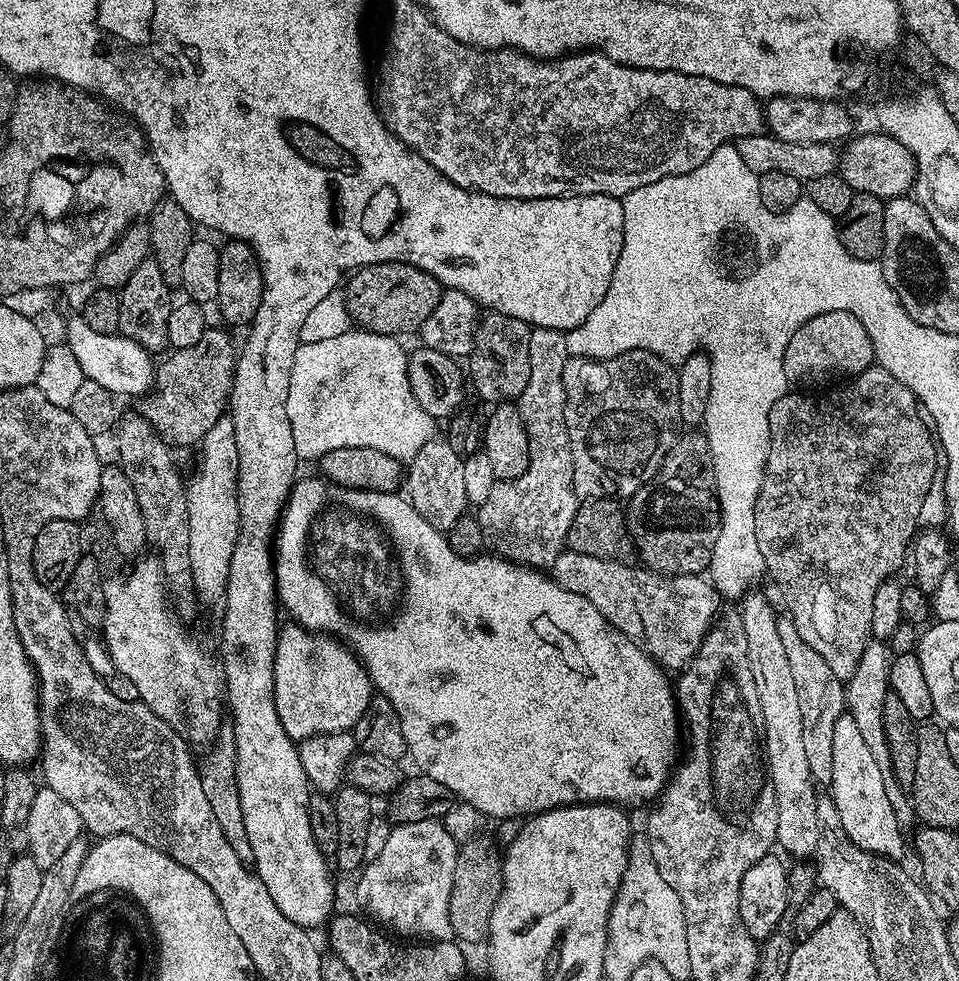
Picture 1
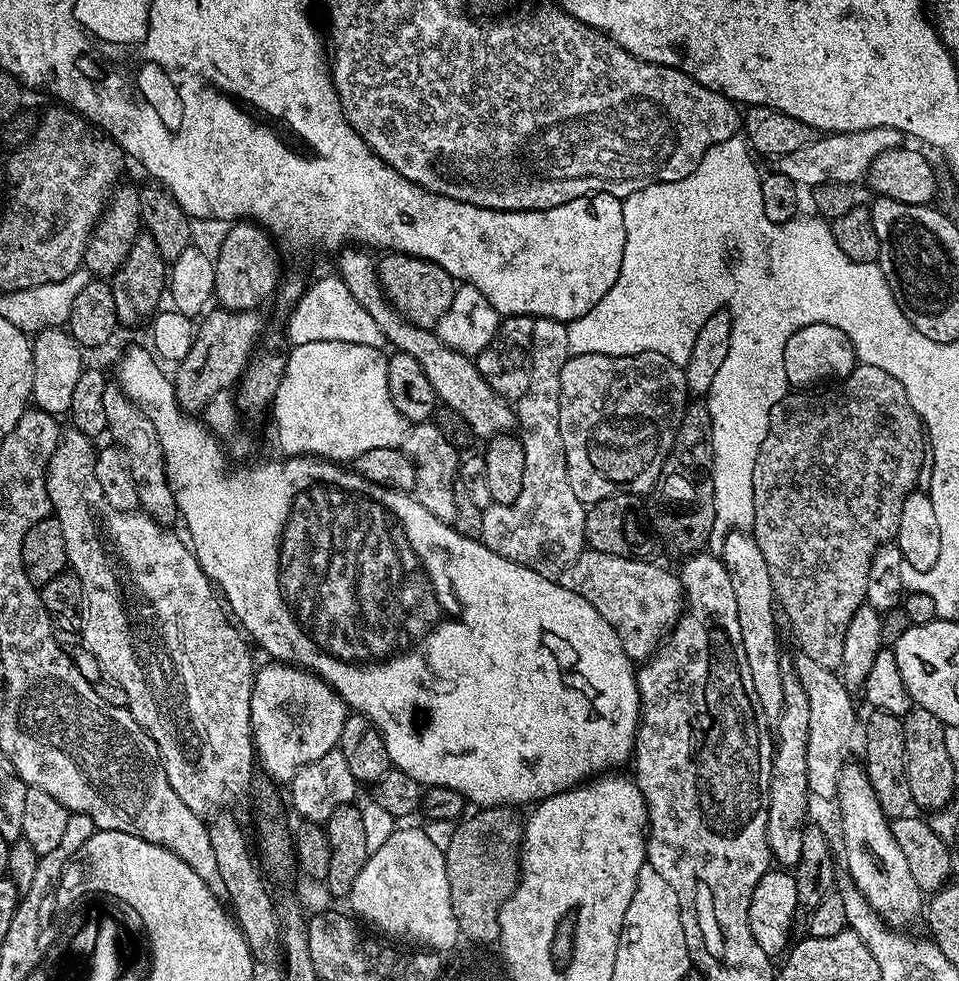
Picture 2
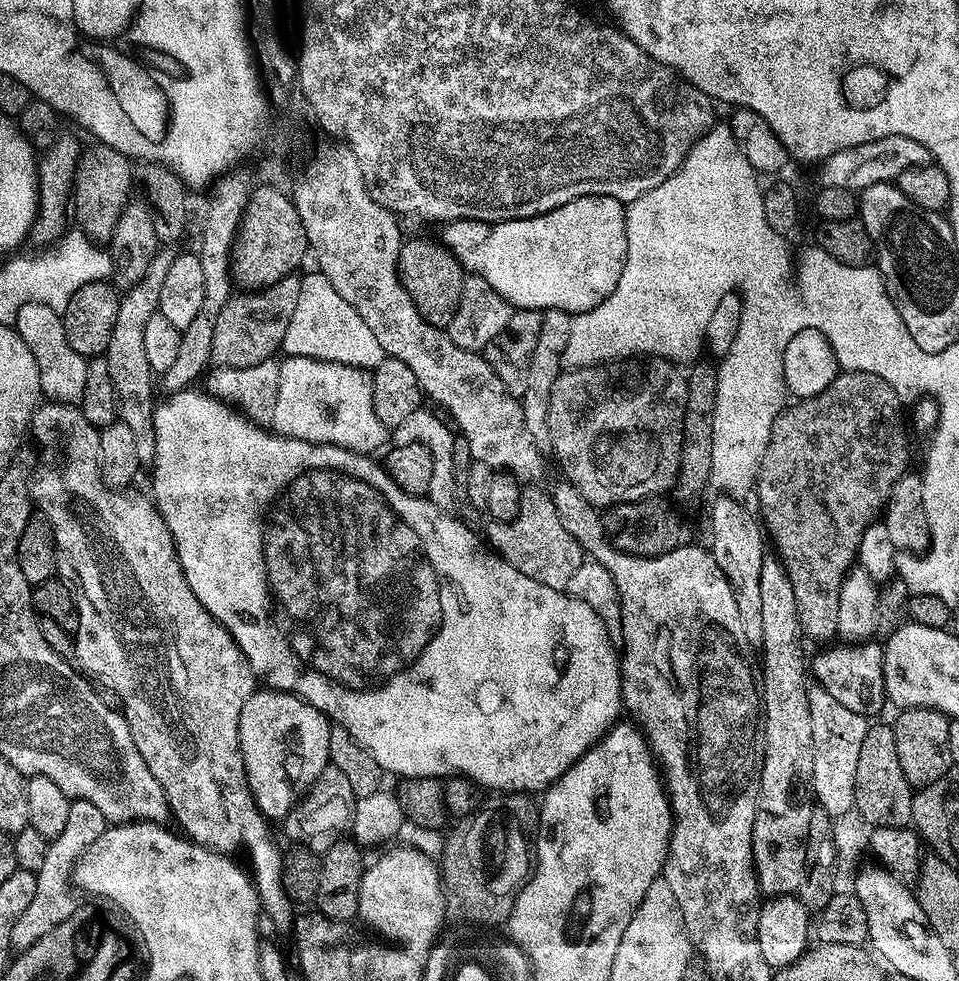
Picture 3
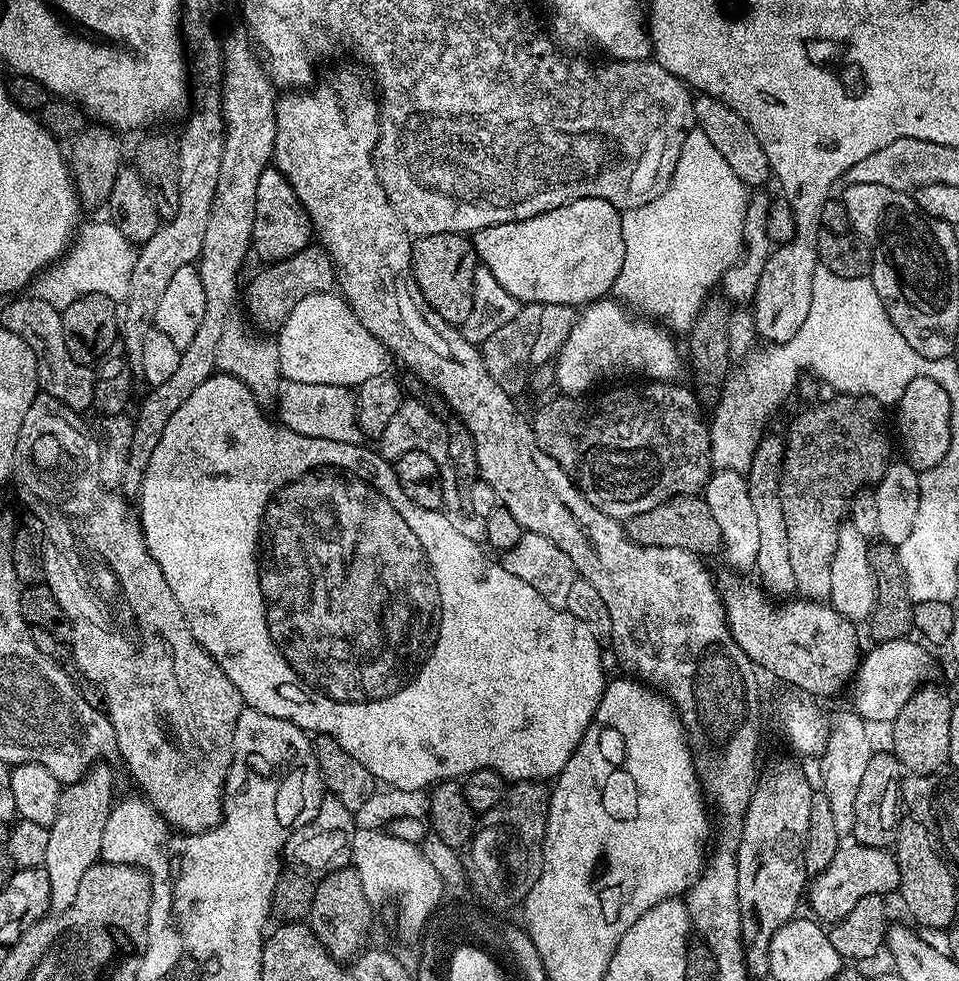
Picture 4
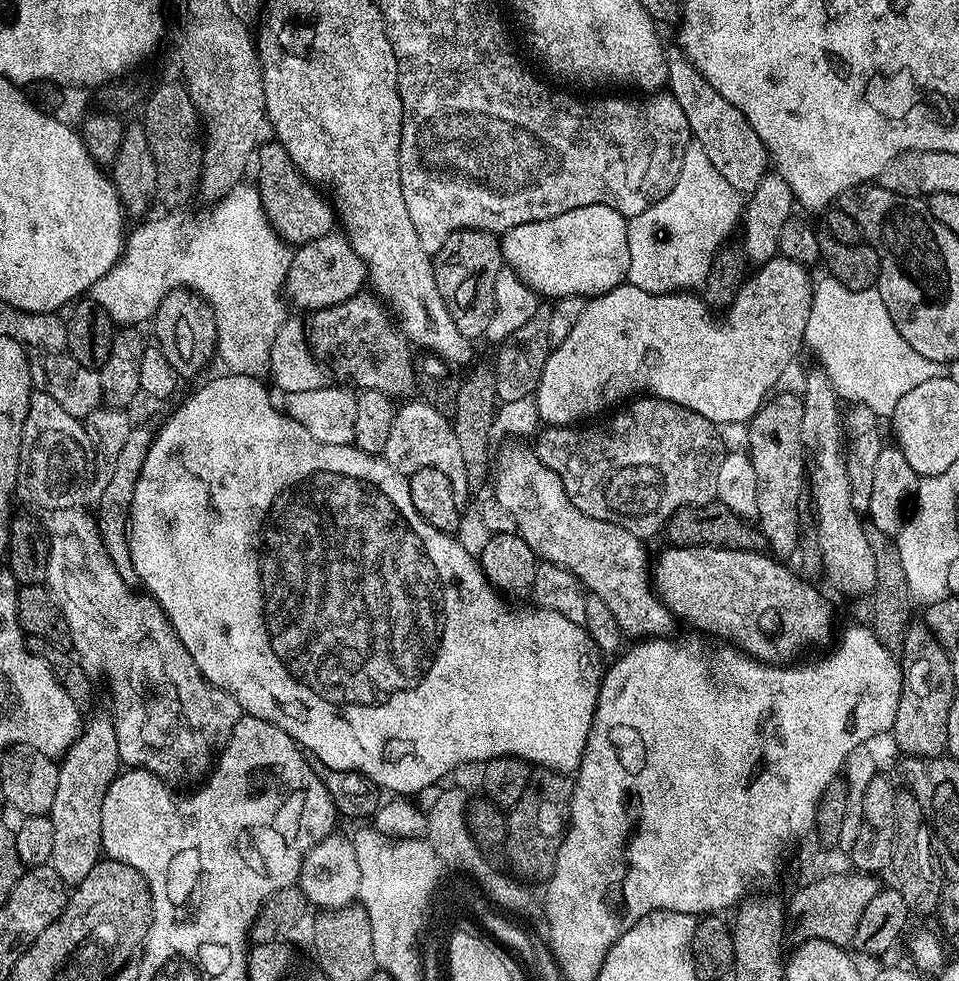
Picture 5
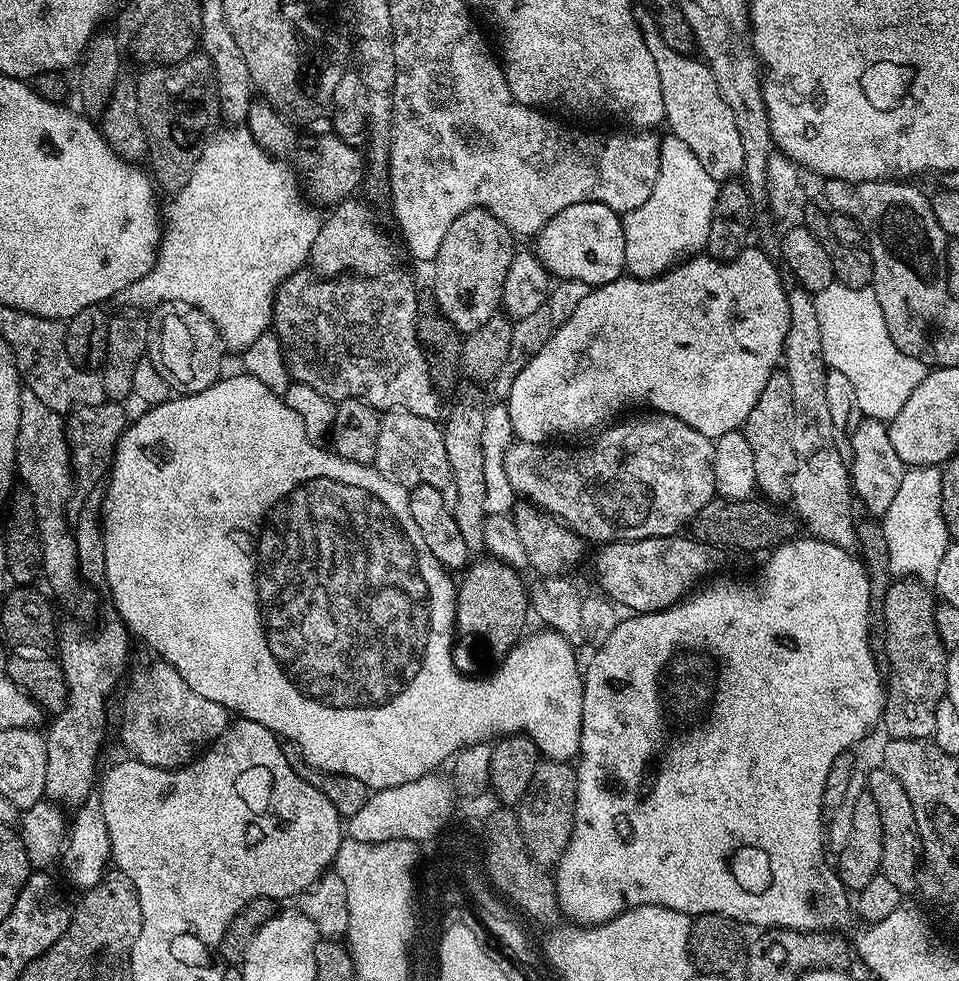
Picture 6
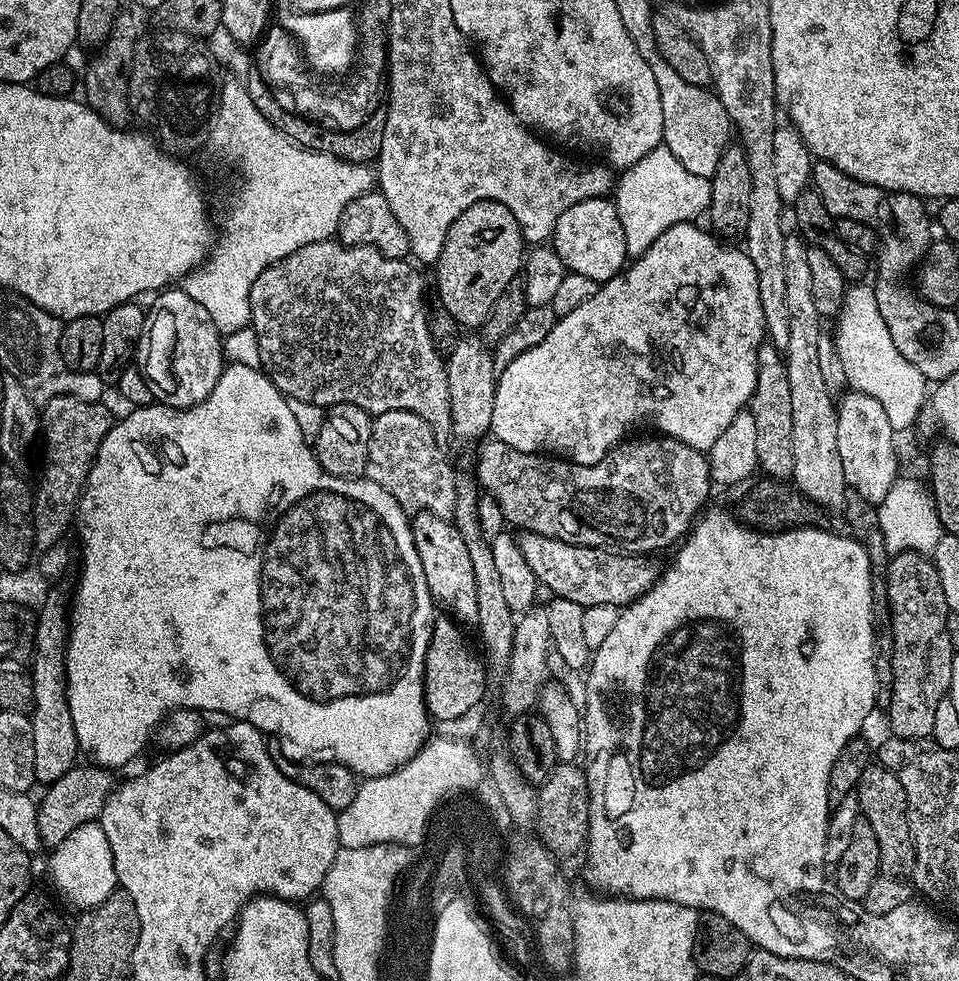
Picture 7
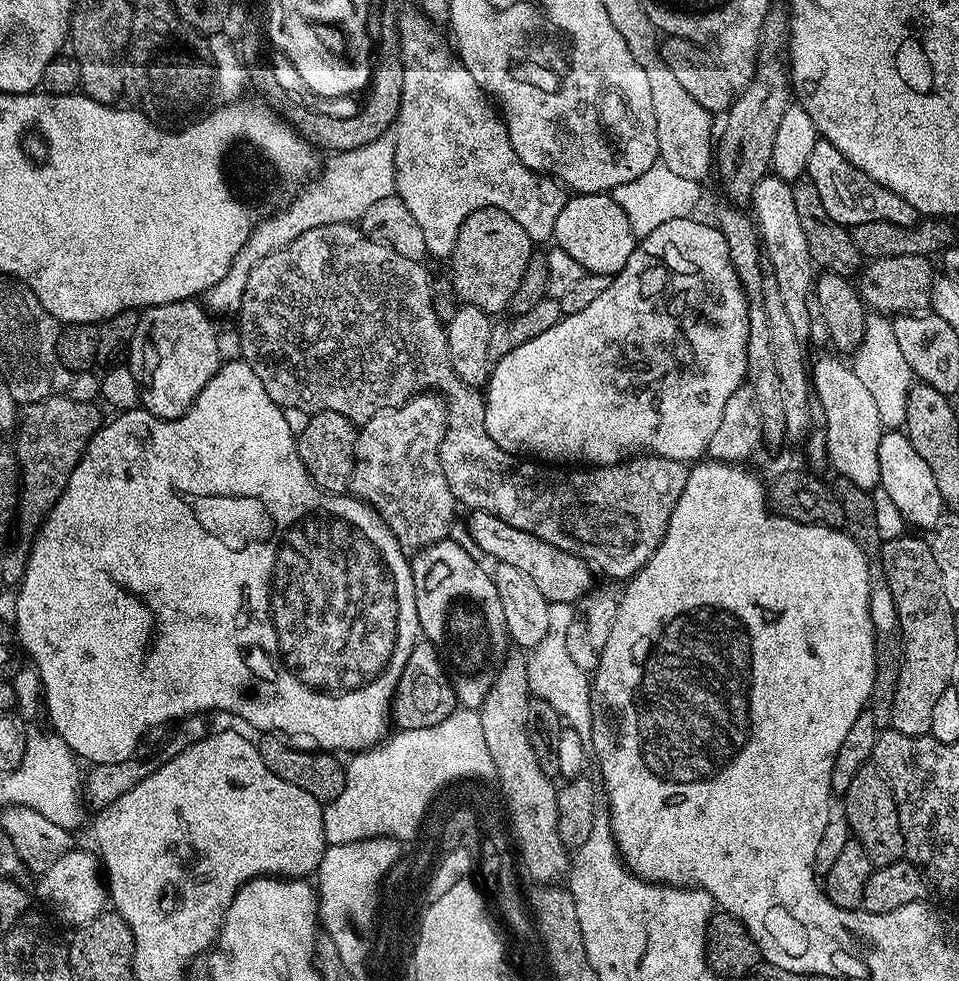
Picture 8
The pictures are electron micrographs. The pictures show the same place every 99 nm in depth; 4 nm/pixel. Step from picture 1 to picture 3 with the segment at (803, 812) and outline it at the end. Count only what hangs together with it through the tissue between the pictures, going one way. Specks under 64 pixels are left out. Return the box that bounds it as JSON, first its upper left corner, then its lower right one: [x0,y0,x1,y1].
[712,494,766,646]

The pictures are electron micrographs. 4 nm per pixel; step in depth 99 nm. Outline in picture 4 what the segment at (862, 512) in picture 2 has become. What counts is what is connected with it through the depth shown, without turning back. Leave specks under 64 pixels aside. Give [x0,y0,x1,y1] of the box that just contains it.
[780,394,892,602]

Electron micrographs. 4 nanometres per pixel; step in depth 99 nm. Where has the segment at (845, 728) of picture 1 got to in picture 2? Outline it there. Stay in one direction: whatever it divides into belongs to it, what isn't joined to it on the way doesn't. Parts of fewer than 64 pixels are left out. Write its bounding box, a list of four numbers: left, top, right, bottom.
[835,763,922,930]

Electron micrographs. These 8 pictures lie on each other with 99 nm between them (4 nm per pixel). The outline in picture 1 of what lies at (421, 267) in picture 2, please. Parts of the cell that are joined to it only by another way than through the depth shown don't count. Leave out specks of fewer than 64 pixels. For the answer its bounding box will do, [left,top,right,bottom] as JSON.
[342,262,442,338]

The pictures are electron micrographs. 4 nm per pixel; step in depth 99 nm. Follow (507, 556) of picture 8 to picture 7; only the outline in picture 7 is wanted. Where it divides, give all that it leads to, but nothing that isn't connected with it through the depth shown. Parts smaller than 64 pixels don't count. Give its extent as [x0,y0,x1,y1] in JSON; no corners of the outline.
[518,531,661,609]

